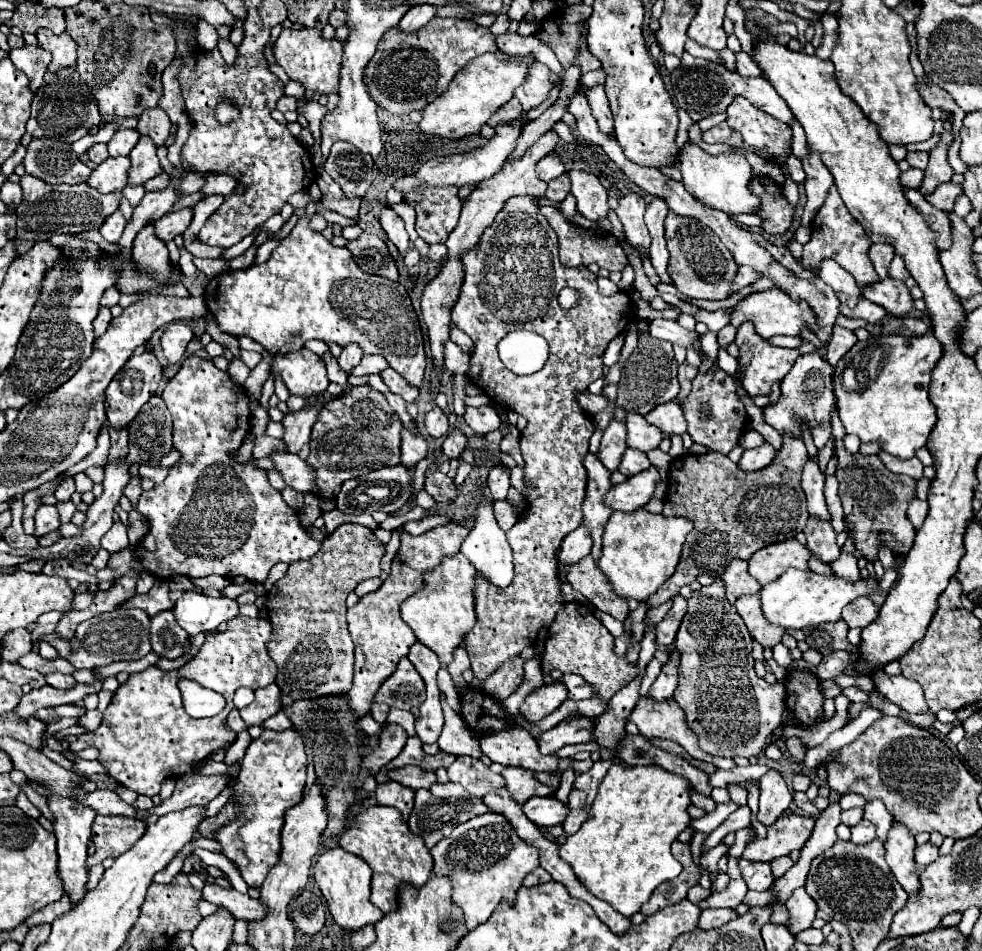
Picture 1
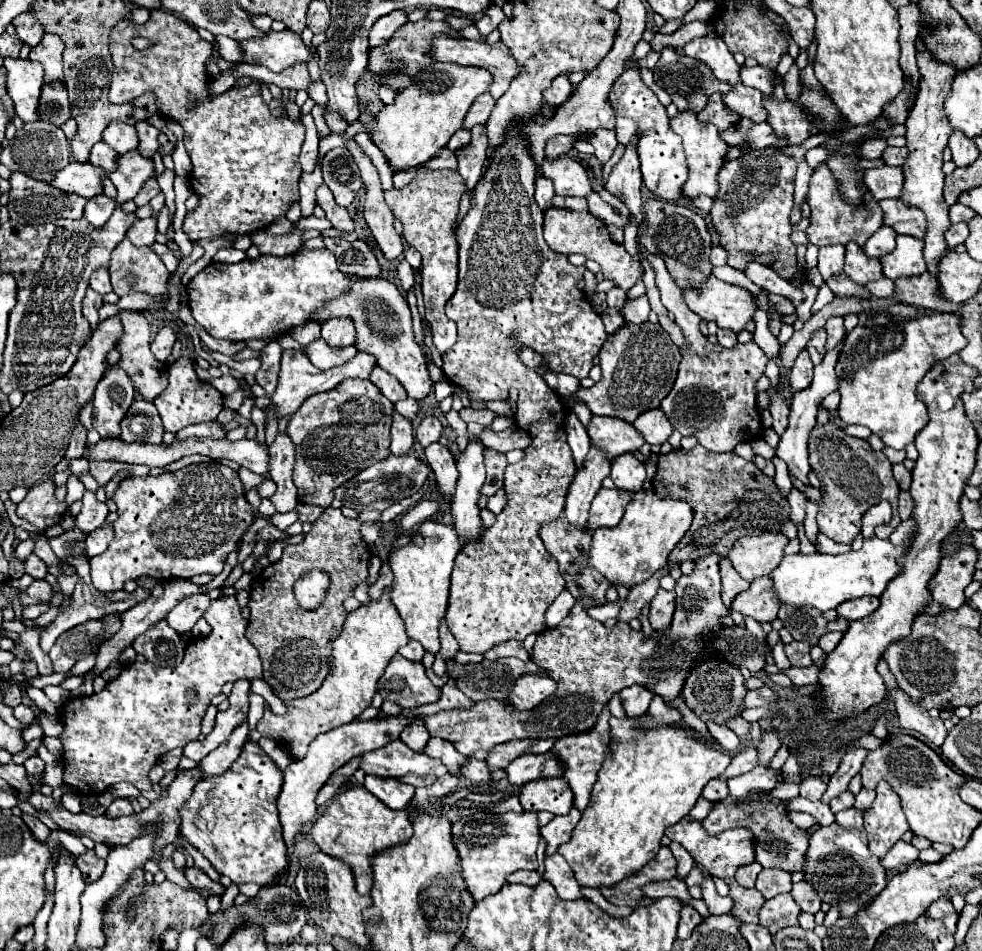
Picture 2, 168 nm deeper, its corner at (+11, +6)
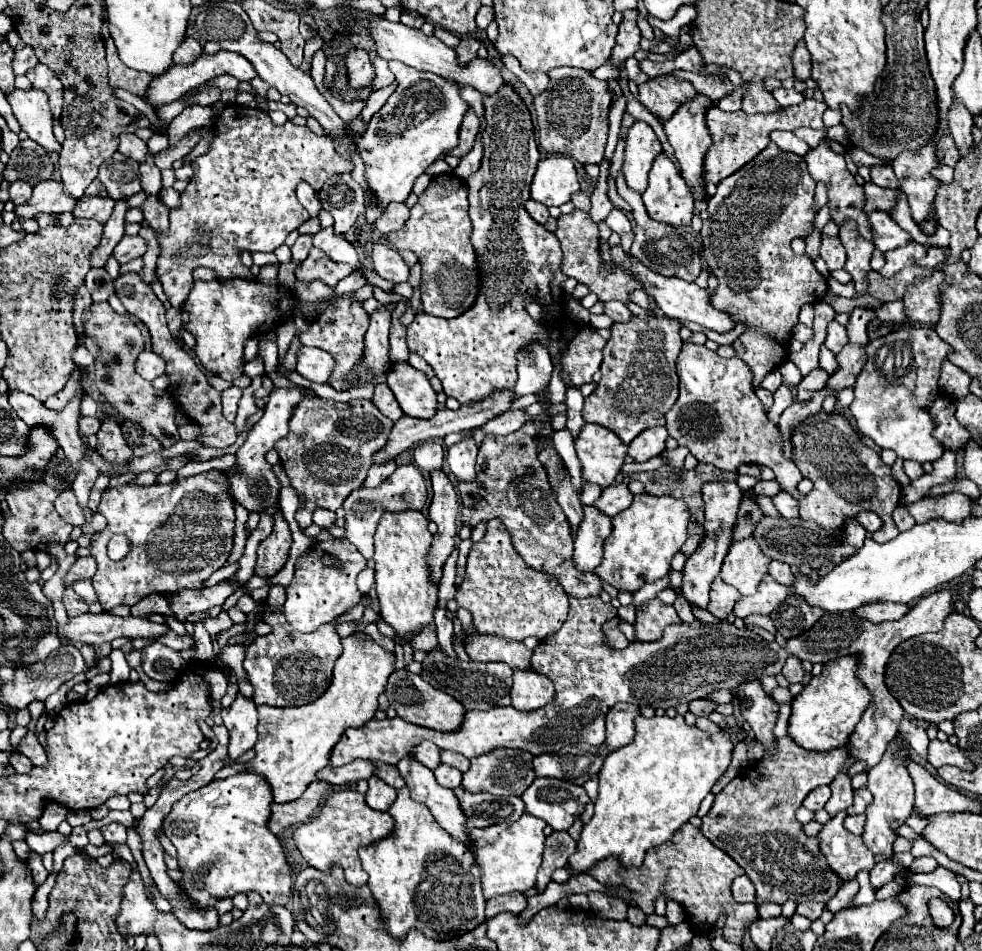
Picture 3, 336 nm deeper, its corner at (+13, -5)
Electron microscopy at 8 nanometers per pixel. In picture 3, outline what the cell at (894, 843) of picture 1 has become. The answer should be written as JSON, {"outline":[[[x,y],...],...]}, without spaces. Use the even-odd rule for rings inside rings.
{"outline":[[[894,740],[888,746],[882,760],[868,770],[868,790],[872,792],[874,800],[866,808],[866,826],[864,826],[862,838],[866,842],[866,848],[878,856],[894,854],[892,844],[898,838],[896,830],[906,822],[906,818],[912,814],[912,808],[914,808],[914,784],[906,766],[902,764],[902,760],[906,758],[906,752],[902,752],[900,748],[902,748],[902,742]]]}

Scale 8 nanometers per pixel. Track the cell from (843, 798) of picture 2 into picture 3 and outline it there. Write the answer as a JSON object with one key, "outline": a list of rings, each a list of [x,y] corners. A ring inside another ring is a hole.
{"outline":[[[852,758],[846,760],[844,770],[842,770],[842,772],[834,778],[834,782],[830,784],[832,796],[830,796],[830,800],[826,802],[826,806],[824,806],[824,810],[826,810],[830,816],[838,814],[838,810],[846,810],[846,808],[852,806],[854,790],[852,790],[852,786],[850,786],[850,778],[846,776],[846,770],[848,770],[850,764],[852,764]]]}

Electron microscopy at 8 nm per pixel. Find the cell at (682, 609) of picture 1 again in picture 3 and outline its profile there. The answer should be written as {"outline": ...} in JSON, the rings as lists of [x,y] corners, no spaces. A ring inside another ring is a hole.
{"outline":[[[654,598],[646,606],[642,606],[642,610],[638,610],[636,616],[638,616],[636,624],[634,624],[636,638],[644,640],[644,642],[662,638],[662,632],[666,626],[680,622],[674,606],[668,606],[668,604],[660,602],[658,598]]]}

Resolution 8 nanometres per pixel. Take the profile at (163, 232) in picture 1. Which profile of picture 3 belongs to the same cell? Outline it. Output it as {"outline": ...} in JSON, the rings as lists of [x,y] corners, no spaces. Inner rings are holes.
{"outline":[[[124,236],[120,242],[118,242],[118,246],[114,248],[114,256],[116,256],[116,260],[120,262],[120,264],[126,264],[126,262],[130,262],[132,258],[138,258],[138,256],[142,256],[144,252],[146,252],[146,240],[142,238],[142,236]]]}

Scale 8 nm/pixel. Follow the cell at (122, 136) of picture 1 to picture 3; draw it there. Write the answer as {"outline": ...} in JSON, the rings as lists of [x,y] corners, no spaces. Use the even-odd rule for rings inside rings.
{"outline":[[[120,134],[118,152],[124,154],[126,158],[142,162],[146,158],[146,154],[148,154],[148,148],[146,148],[146,142],[142,142],[136,134]]]}

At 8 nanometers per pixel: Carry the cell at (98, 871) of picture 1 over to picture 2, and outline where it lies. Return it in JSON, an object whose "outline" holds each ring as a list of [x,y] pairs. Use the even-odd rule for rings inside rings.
{"outline":[[[51,830],[50,837],[48,837],[46,843],[50,841],[60,841],[66,850],[74,855],[82,855],[87,851],[87,848],[81,843],[80,838],[61,830]]]}

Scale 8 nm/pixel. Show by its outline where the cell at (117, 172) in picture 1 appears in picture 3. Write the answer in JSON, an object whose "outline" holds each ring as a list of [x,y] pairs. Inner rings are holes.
{"outline":[[[46,180],[34,186],[34,194],[26,204],[16,206],[16,214],[22,218],[34,218],[40,212],[72,212],[76,202],[78,198],[62,194],[62,182]]]}

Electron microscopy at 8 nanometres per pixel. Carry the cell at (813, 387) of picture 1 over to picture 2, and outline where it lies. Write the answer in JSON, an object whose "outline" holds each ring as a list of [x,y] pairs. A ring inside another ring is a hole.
{"outline":[[[804,349],[798,355],[798,359],[796,359],[794,367],[792,367],[792,375],[790,375],[792,391],[802,391],[802,389],[806,389],[810,385],[810,381],[812,381],[812,369],[814,369],[814,365],[810,361],[810,355]]]}

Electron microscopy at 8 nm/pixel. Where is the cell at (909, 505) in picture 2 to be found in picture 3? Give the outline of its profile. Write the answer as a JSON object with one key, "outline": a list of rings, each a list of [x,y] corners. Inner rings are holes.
{"outline":[[[902,502],[902,504],[898,504],[898,508],[894,510],[892,518],[894,518],[894,524],[898,526],[898,530],[900,530],[900,532],[910,530],[910,528],[916,524],[916,522],[914,522],[914,518],[910,516],[910,512],[908,512],[908,508],[906,508],[906,504],[904,504],[904,502]]]}

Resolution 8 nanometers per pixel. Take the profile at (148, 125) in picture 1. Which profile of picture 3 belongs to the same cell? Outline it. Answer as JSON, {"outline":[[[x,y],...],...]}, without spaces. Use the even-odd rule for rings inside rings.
{"outline":[[[148,154],[146,160],[140,164],[140,178],[142,178],[142,190],[148,194],[160,192],[160,170],[154,166],[154,156]]]}

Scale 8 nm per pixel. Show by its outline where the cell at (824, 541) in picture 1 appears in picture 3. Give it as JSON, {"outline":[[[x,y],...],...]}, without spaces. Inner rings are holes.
{"outline":[[[780,492],[780,494],[776,494],[772,500],[774,500],[774,506],[778,508],[778,512],[780,512],[784,518],[796,518],[796,516],[798,516],[798,502],[796,502],[790,494]]]}

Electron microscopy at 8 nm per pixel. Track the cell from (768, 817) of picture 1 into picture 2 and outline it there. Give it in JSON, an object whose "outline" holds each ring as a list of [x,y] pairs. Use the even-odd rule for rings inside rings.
{"outline":[[[768,729],[764,731],[760,743],[758,743],[758,759],[760,759],[760,765],[762,767],[768,767],[770,765],[770,759],[776,755],[776,751],[782,747],[782,741],[780,741],[780,735],[776,729]]]}

